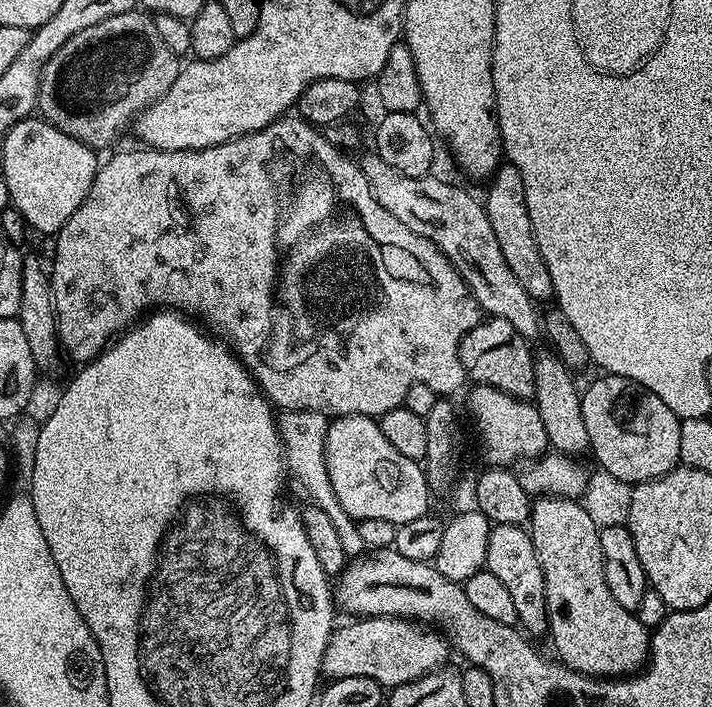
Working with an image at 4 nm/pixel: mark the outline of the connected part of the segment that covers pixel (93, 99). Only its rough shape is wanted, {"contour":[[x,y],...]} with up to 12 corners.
{"contour":[[147,11],[74,34],[39,115],[111,149],[182,67]]}

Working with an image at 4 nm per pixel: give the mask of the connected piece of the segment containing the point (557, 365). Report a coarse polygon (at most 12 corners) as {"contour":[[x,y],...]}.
{"contour":[[537,351],[534,403],[555,451],[587,453],[582,392],[555,351]]}

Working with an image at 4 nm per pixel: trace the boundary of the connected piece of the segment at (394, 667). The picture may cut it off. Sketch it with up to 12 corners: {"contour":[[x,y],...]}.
{"contour":[[396,616],[337,627],[321,673],[385,689],[449,663],[435,627]]}

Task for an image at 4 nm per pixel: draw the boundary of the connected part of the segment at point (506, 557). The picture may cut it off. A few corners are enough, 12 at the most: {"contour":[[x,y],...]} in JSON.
{"contour":[[493,527],[486,571],[529,633],[548,622],[542,562],[527,527]]}

